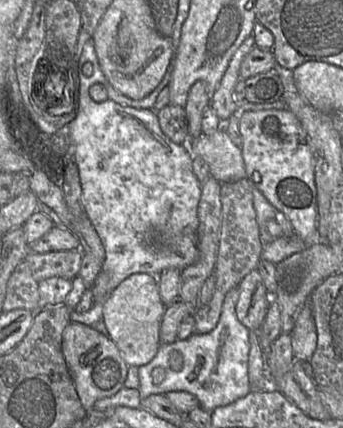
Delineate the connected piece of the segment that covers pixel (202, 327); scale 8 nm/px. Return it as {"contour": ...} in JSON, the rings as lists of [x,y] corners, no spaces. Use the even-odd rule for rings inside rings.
{"contour":[[[247,178],[221,183],[221,226],[213,272],[215,288],[211,300],[203,306],[198,306],[193,313],[195,319],[194,334],[206,334],[215,328],[226,294],[233,287],[237,287],[245,275],[256,269],[262,256],[262,241],[253,206],[252,186],[253,184]]]}

